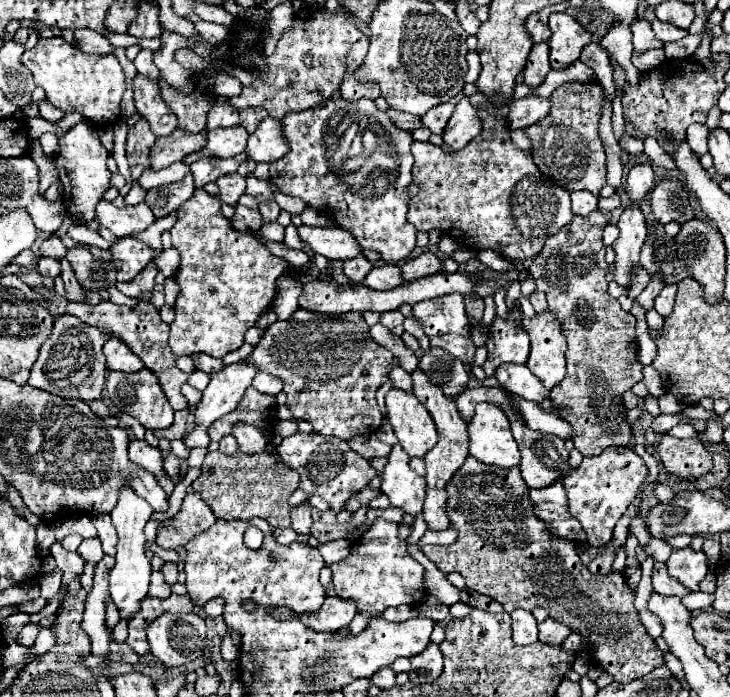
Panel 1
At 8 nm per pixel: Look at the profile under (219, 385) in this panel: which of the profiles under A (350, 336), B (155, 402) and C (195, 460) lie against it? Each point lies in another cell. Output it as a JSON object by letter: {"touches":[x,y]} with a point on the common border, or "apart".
{"A":{"touches":[253,364]},"B":"apart","C":{"touches":[199,447]}}

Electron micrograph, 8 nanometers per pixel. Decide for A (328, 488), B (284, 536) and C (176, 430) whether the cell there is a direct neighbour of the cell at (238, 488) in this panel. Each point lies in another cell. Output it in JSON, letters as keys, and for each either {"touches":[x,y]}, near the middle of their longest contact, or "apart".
{"A":{"touches":[289,466]},"B":{"touches":[281,528]},"C":"apart"}

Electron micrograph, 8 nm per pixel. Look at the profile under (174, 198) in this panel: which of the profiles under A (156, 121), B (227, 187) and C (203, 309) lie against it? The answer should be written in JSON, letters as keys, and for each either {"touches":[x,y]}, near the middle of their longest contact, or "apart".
{"A":"apart","B":"apart","C":{"touches":[187,199]}}

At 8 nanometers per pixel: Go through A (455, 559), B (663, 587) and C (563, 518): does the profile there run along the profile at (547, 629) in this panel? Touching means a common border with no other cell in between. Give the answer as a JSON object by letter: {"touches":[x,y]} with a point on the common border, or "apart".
{"A":{"touches":[562,622]},"B":"apart","C":"apart"}

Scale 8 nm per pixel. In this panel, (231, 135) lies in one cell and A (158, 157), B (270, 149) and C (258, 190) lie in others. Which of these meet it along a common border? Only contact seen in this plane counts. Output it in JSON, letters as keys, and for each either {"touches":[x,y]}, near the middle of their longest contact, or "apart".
{"A":{"touches":[198,148]},"B":{"touches":[246,143]},"C":"apart"}

